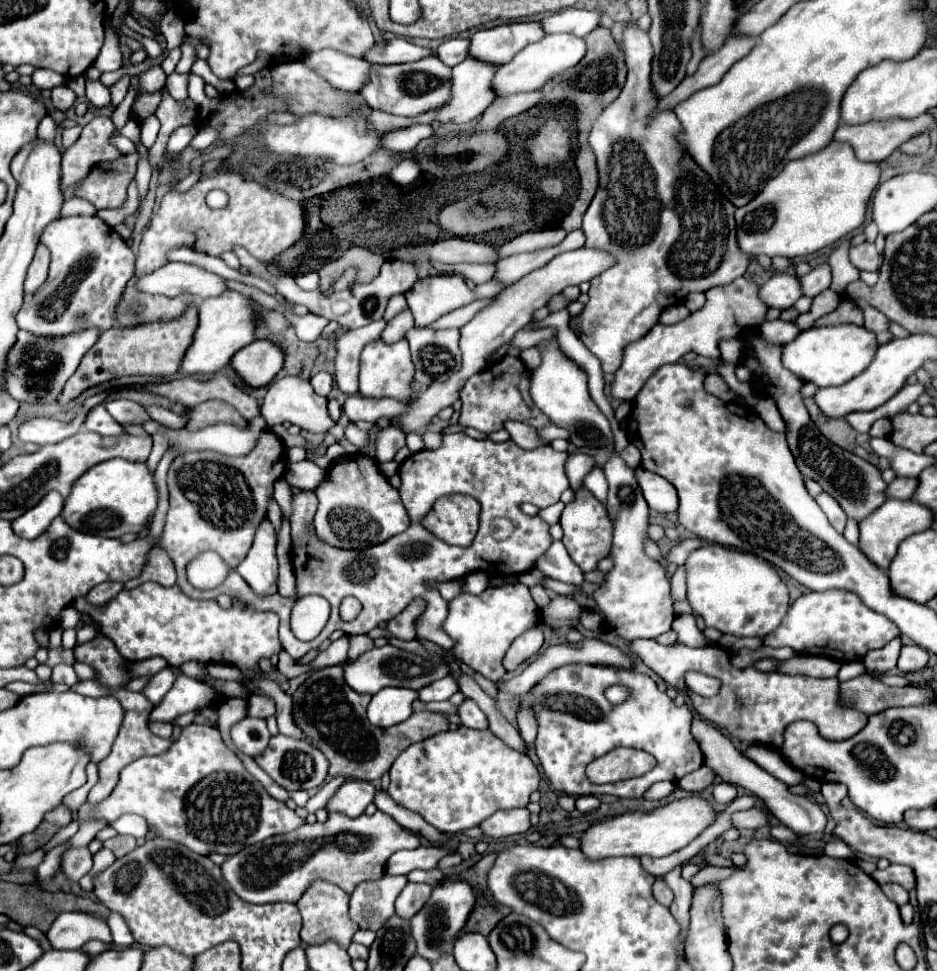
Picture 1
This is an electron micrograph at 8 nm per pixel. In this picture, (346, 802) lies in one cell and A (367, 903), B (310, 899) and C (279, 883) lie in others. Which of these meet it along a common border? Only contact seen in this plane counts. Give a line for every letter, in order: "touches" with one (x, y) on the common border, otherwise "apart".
A: apart
B: apart
C: touches (345, 814)

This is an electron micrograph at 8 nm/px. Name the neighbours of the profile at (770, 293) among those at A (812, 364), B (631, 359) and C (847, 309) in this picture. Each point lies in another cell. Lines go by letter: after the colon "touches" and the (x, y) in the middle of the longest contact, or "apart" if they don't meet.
A: apart
B: touches (760, 299)
C: apart

